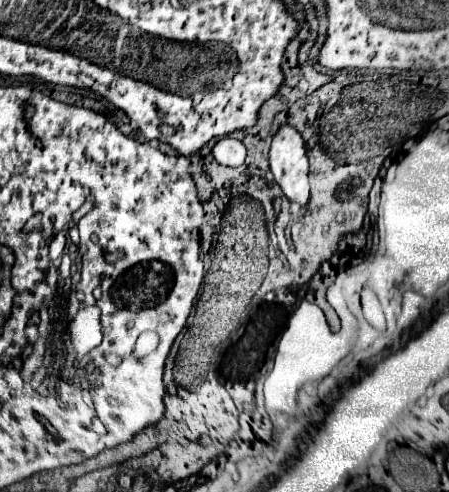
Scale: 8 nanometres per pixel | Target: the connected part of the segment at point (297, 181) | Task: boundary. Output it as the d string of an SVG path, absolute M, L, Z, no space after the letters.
M281 125L273 135L269 149L269 165L281 191L295 203L309 201L309 163L305 155L305 141L291 125Z

